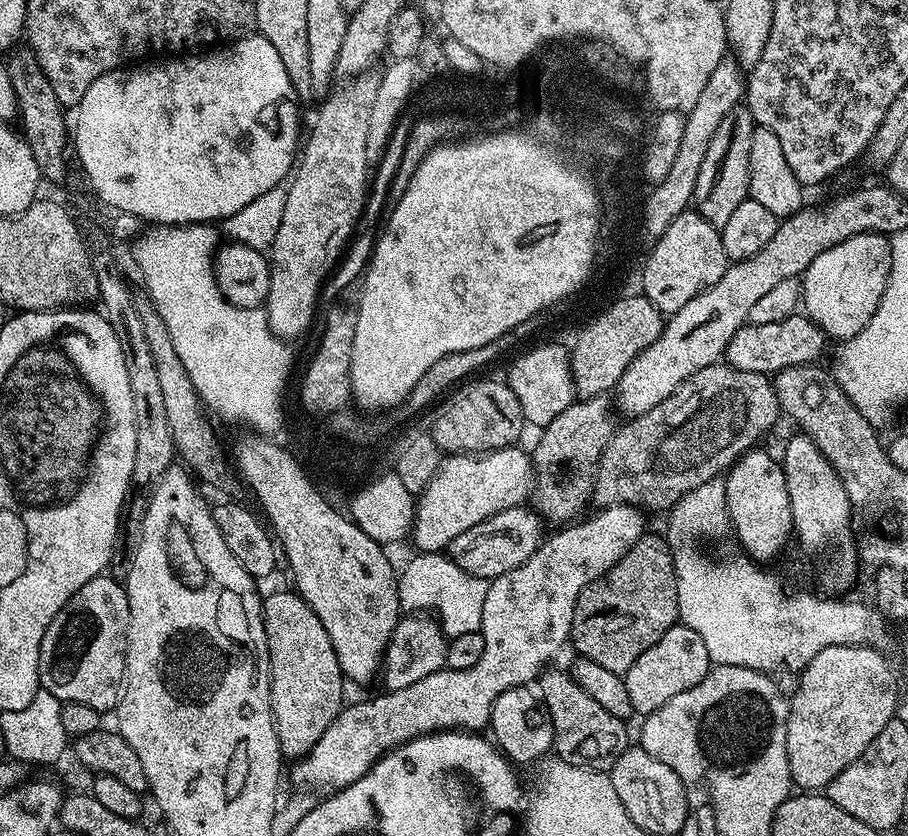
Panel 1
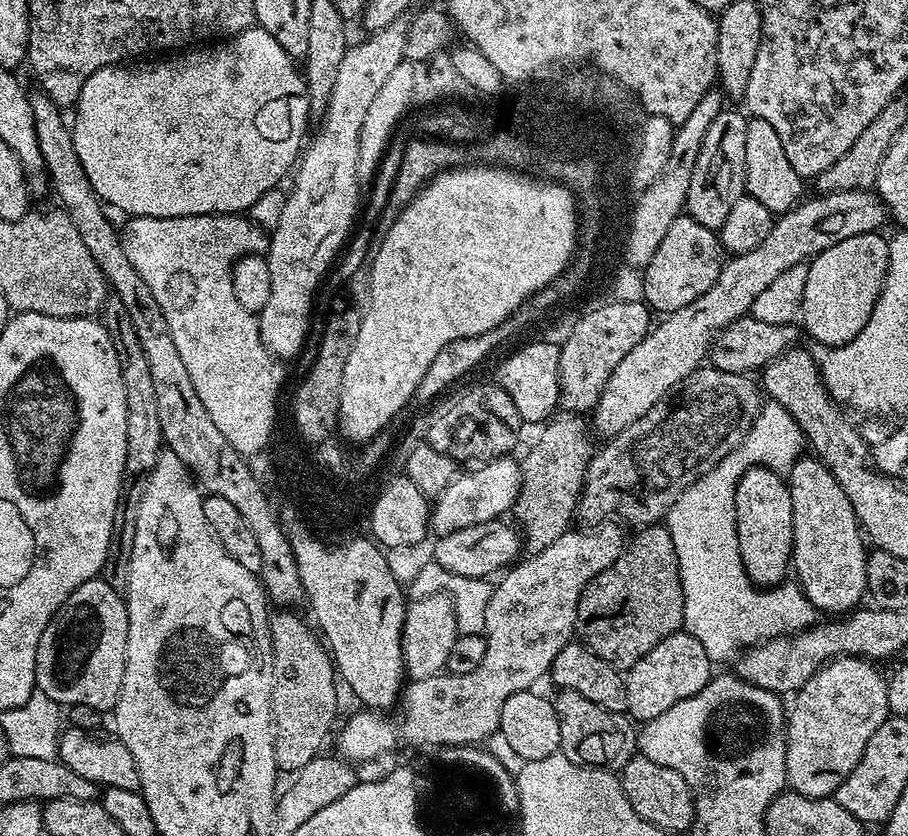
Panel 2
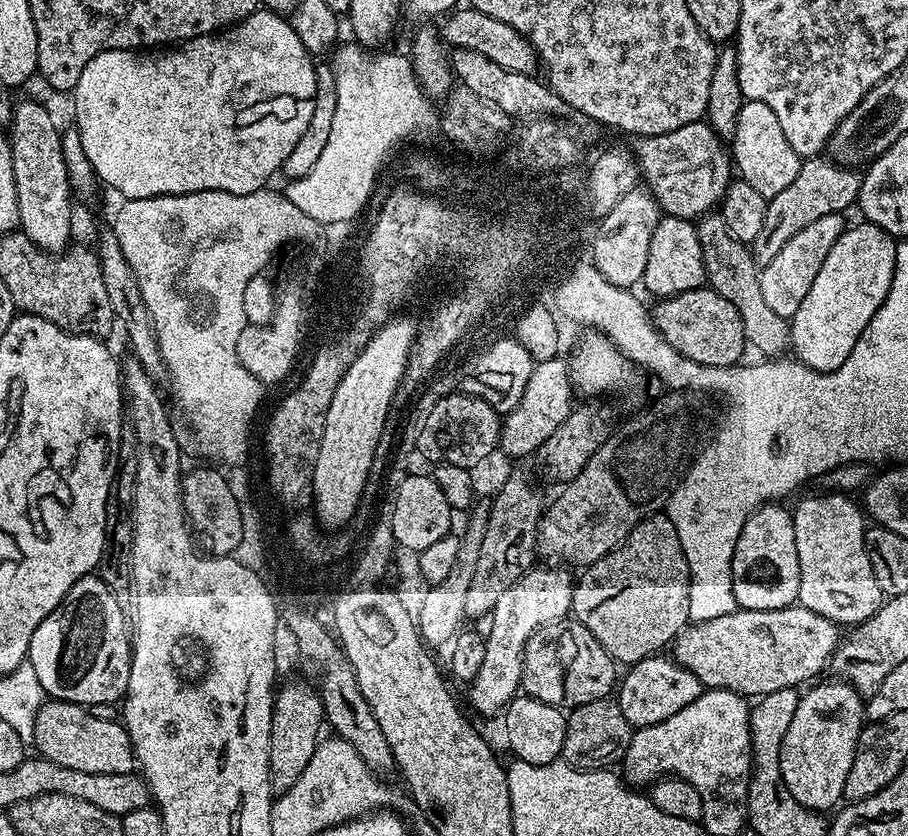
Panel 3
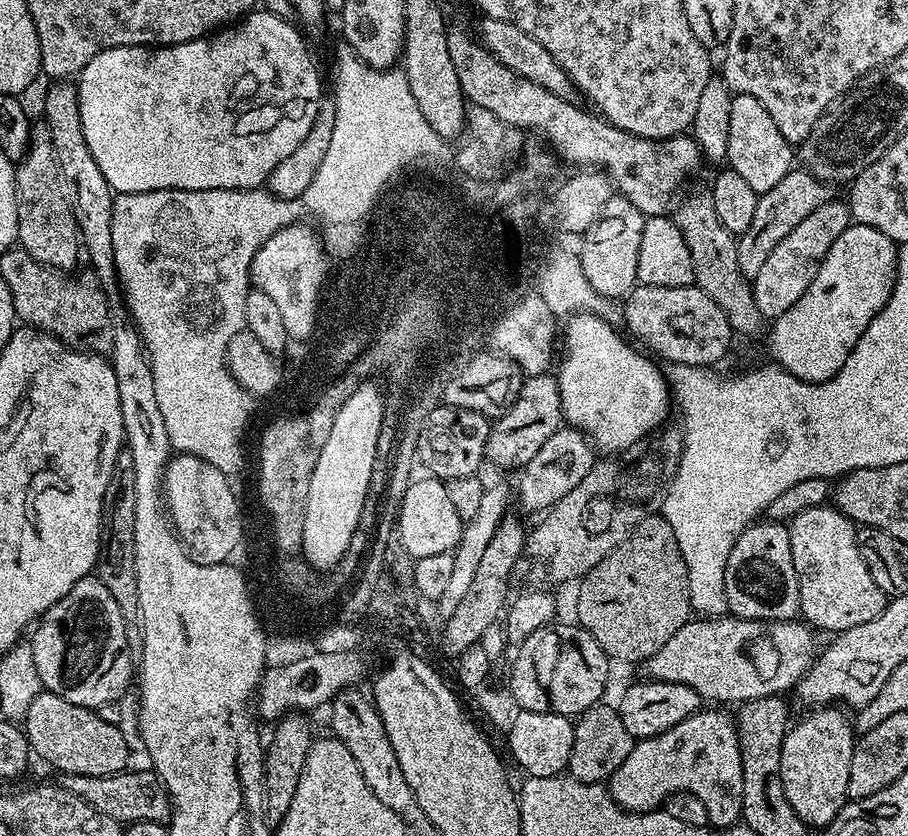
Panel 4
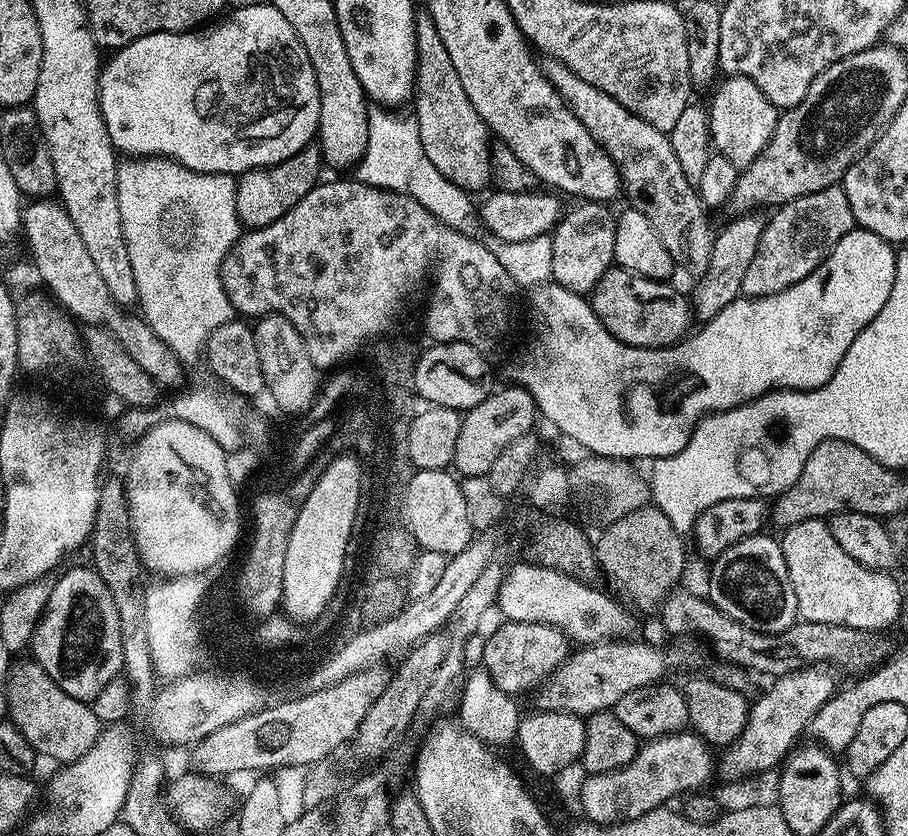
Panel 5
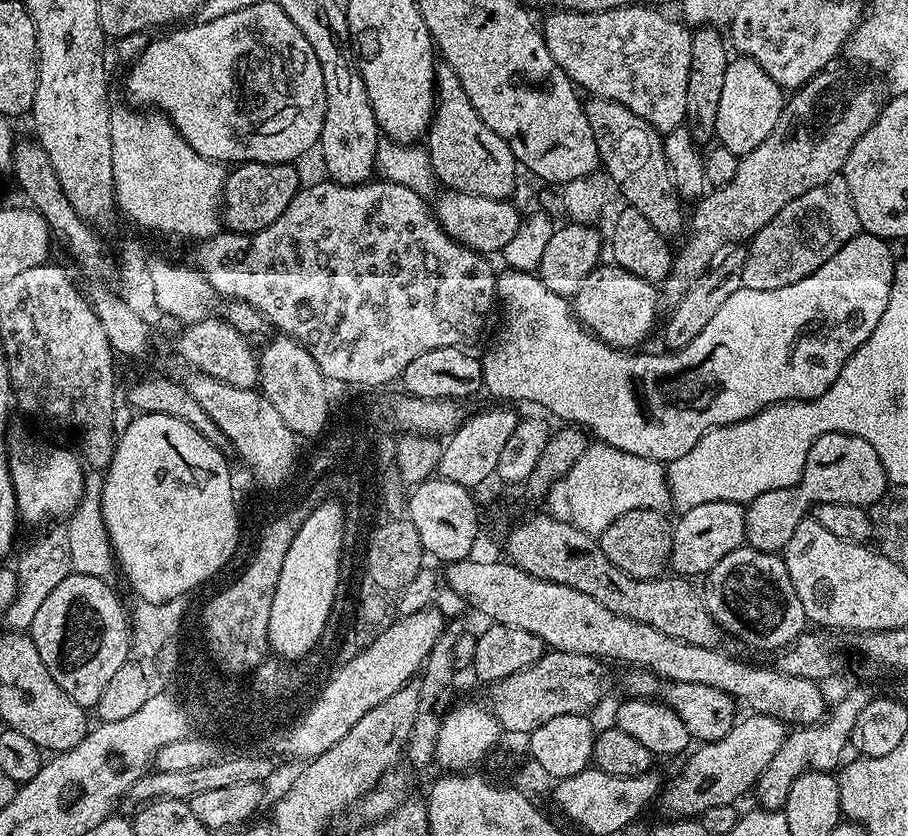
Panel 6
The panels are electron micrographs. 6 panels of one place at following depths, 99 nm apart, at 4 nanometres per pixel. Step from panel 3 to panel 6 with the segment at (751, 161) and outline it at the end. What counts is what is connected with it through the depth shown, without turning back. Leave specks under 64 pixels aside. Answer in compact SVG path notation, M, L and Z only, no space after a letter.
M747 58L729 59L716 123L715 139L719 147L730 150L738 157L750 154L762 145L774 129L785 103L785 93L774 82L774 78L770 78L770 74L766 74L766 70L758 66L758 62Z

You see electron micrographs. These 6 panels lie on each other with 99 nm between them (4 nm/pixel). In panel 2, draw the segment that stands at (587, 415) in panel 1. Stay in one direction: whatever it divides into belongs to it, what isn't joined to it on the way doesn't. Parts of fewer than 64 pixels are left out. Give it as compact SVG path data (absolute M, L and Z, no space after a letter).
M564 418L568 420L558 420L554 424L551 422L543 425L544 433L540 436L540 441L528 452L525 460L519 461L520 482L511 505L511 515L516 515L516 520L520 523L519 531L522 533L522 548L528 556L536 556L546 546L550 546L558 539L562 533L569 531L568 524L571 516L577 511L580 491L584 487L584 475L588 473L588 461L590 459L590 448L584 442L584 436L580 430L579 419Z

